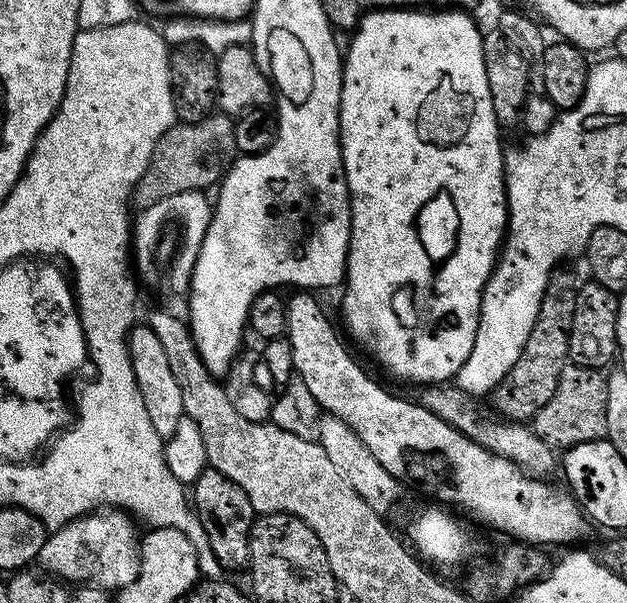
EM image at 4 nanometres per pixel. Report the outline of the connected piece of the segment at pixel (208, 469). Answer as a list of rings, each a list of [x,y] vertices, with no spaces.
[[[206,465],[191,485],[191,506],[197,513],[203,533],[207,533],[211,553],[221,562],[222,568],[226,572],[248,568],[249,534],[255,518],[251,497],[247,497],[231,477],[223,477],[219,469]]]

